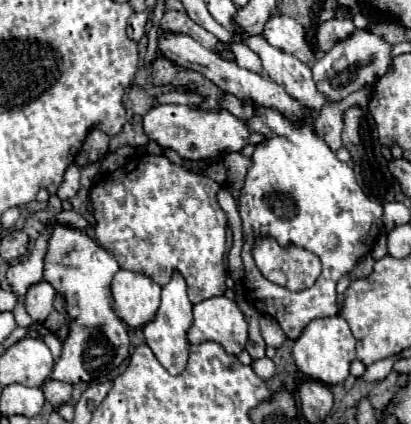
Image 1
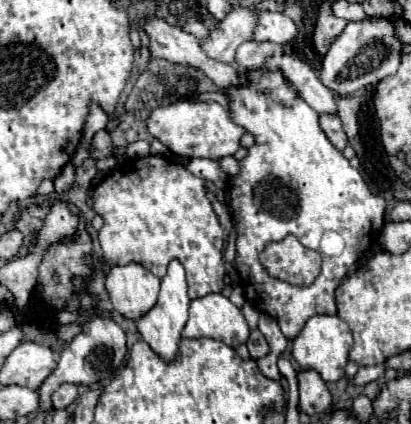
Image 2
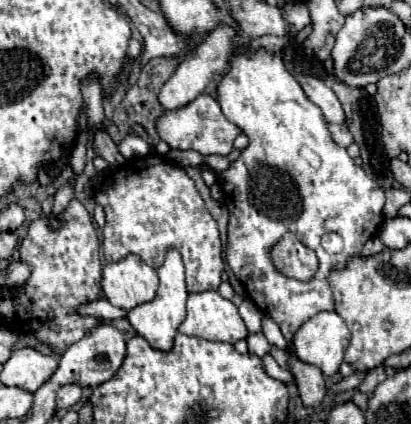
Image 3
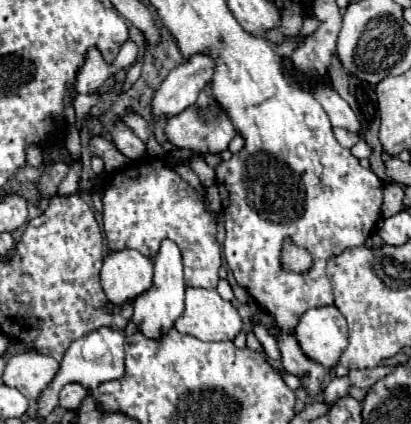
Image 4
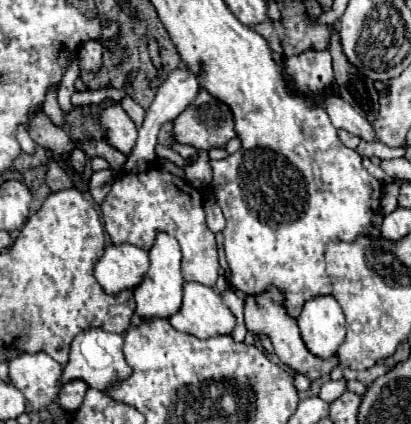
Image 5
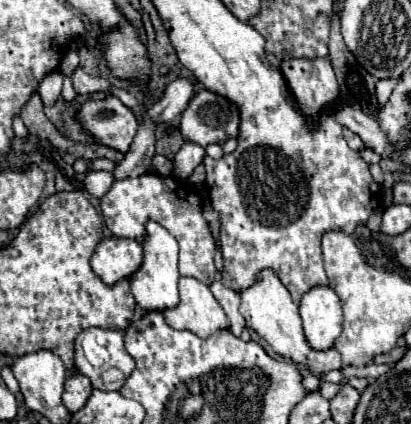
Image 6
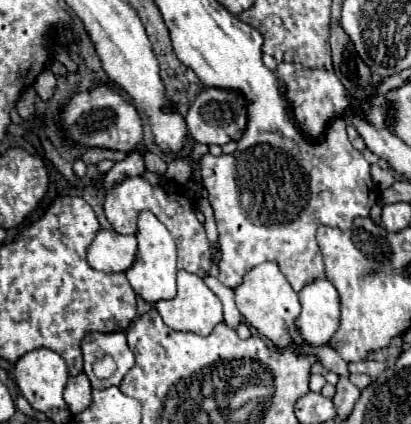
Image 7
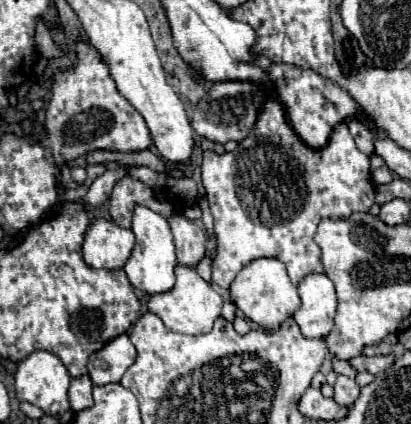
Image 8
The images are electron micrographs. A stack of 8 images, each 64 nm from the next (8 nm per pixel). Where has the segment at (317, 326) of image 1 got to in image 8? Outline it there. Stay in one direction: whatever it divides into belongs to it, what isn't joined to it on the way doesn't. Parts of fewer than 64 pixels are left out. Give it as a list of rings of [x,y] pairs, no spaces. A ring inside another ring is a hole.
[[[308,274],[298,284],[302,298],[300,308],[294,312],[304,336],[328,336],[336,314],[336,290],[326,274]]]

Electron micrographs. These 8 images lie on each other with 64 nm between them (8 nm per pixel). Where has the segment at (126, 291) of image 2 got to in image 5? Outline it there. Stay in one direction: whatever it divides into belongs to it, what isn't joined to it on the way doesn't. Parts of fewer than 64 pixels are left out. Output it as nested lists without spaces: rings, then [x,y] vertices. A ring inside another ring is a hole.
[[[108,244],[94,266],[94,276],[108,294],[136,288],[148,270],[148,254],[134,244]]]

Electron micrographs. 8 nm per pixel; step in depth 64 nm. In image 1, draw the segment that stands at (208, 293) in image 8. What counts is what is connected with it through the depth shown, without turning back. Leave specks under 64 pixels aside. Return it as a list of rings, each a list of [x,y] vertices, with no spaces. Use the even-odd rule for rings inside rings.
[[[214,296],[214,298],[202,300],[202,302],[194,304],[192,314],[194,314],[194,320],[192,320],[192,326],[188,330],[188,342],[190,344],[200,344],[204,340],[212,340],[212,342],[222,344],[224,350],[232,352],[232,354],[238,354],[246,346],[246,342],[248,342],[248,322],[242,316],[240,308],[230,298]]]

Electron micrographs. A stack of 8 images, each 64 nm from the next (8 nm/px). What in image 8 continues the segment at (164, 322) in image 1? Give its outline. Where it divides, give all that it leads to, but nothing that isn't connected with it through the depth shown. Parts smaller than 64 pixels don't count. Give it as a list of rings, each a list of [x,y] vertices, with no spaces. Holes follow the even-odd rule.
[[[136,206],[132,212],[130,228],[136,236],[136,244],[130,252],[130,258],[124,264],[124,272],[130,280],[130,284],[148,294],[160,294],[160,292],[172,290],[174,268],[176,268],[176,250],[174,250],[174,240],[172,240],[172,230],[170,230],[168,220],[146,206]]]

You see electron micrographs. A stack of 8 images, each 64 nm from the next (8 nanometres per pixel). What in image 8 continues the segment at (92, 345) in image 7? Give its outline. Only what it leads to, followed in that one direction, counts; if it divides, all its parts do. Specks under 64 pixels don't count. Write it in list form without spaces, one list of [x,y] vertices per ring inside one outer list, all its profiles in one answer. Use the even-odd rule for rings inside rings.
[[[128,334],[118,336],[116,340],[112,340],[110,344],[106,344],[100,350],[100,358],[104,358],[104,362],[108,364],[106,368],[96,368],[92,364],[88,364],[90,368],[90,378],[94,384],[110,384],[110,382],[120,382],[120,378],[124,376],[124,372],[134,364],[136,360],[136,348],[130,342]]]

